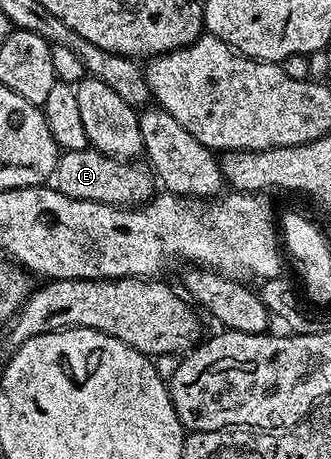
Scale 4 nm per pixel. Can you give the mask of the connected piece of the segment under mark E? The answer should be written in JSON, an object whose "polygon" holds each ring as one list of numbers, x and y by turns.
{"polygon":[[92,147,62,152,57,159,57,166,51,178,52,188,59,190,71,199,94,201,104,205,123,205,136,207,145,204,154,196,155,177,144,164,134,163,129,159,108,157]]}

